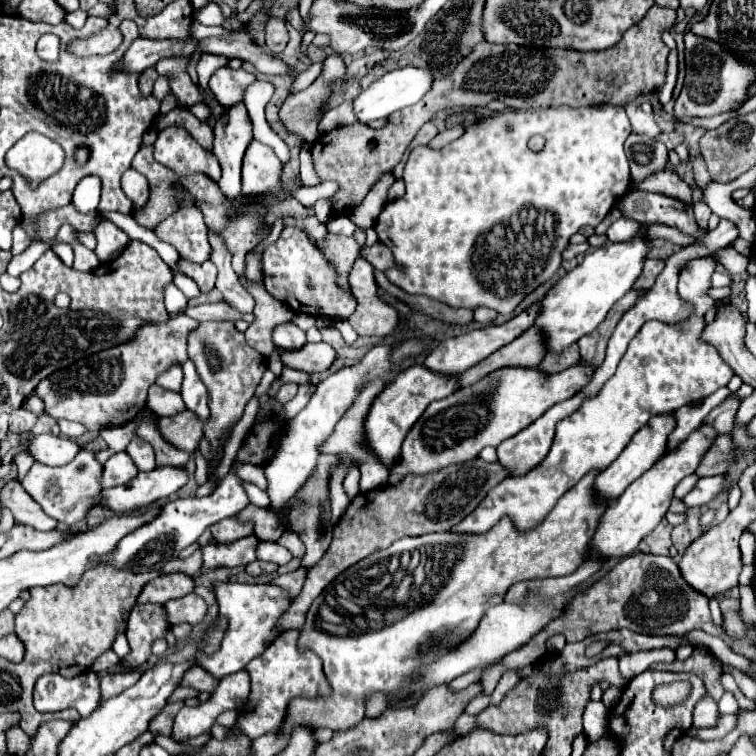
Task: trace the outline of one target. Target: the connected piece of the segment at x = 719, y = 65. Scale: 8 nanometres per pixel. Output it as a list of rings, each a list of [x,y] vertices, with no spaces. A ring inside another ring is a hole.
[[[686,31],[684,35],[684,45],[686,45],[686,79],[674,105],[674,113],[678,117],[720,115],[732,111],[744,99],[750,97],[746,95],[746,91],[750,91],[750,83],[754,81],[754,67],[746,67],[742,59],[734,59],[734,55],[730,55],[730,51],[726,51],[720,43],[702,39],[690,31]]]

